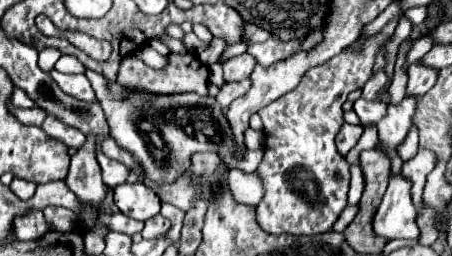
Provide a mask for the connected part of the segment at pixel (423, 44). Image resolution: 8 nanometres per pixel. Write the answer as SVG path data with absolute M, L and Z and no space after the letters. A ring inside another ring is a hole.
M421 36L421 38L417 38L415 44L413 44L413 48L411 48L411 52L407 54L407 66L413 64L415 60L419 60L423 54L427 54L427 52L431 50L431 46L433 46L431 36Z

